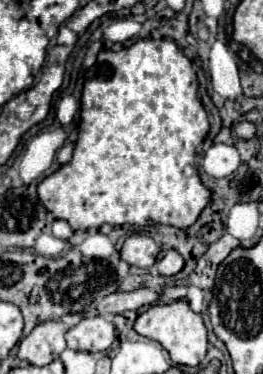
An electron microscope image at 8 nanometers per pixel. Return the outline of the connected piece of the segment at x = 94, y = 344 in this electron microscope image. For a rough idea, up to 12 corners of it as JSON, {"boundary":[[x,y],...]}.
{"boundary":[[102,316],[82,318],[66,334],[68,348],[104,352],[116,338]]}

